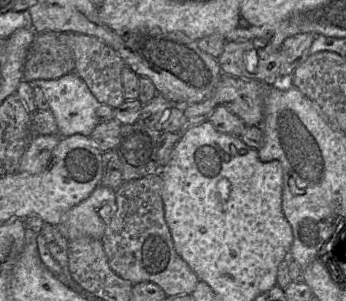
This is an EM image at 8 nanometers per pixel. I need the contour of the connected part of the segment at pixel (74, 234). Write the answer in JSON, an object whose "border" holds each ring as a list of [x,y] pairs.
{"border":[[[98,185],[83,201],[72,207],[56,226],[68,240],[81,237],[93,237],[101,240],[108,224],[100,217],[99,210],[103,205],[110,206],[109,216],[116,211],[116,190]]]}

